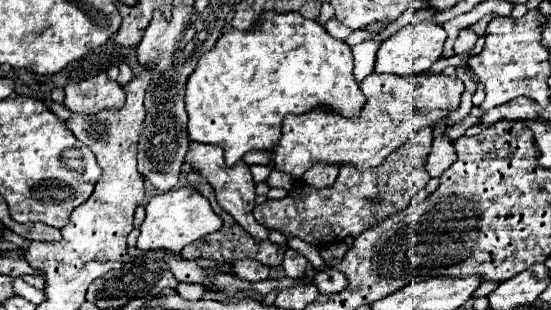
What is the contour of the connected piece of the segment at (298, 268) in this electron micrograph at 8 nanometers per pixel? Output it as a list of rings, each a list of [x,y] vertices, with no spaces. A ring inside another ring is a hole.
[[[287,248],[285,258],[283,258],[283,270],[285,270],[285,274],[287,274],[289,278],[299,278],[299,276],[303,276],[305,266],[307,266],[305,256],[301,256],[299,252]]]

